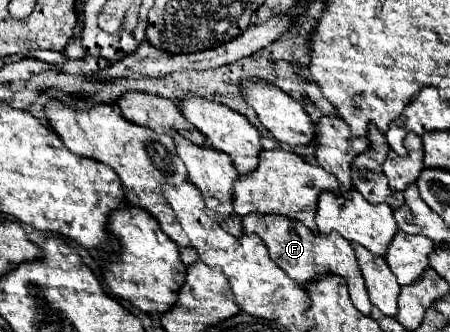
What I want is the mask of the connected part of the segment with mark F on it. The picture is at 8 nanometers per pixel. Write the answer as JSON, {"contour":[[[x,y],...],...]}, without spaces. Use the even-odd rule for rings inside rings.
{"contour":[[[246,215],[242,219],[242,223],[244,223],[244,233],[256,233],[266,243],[274,263],[278,267],[282,267],[296,283],[304,285],[306,281],[314,279],[320,273],[340,275],[348,283],[354,307],[360,313],[370,315],[372,303],[368,299],[366,285],[364,285],[362,273],[360,273],[360,267],[356,263],[356,257],[354,257],[354,249],[342,235],[336,235],[334,231],[328,235],[312,233],[308,227],[304,227],[304,223],[300,223],[296,219],[288,219],[284,215]]]}

